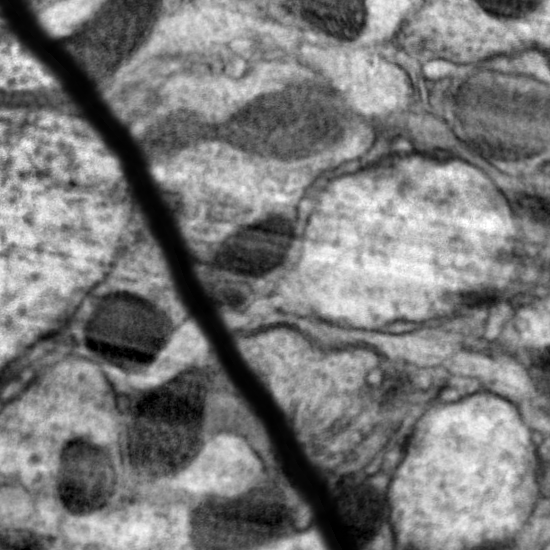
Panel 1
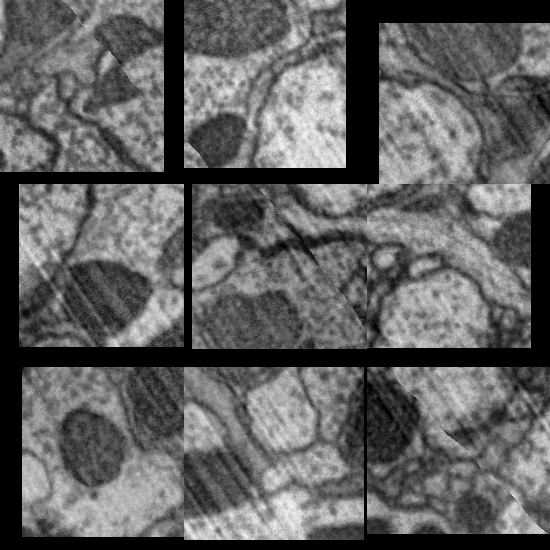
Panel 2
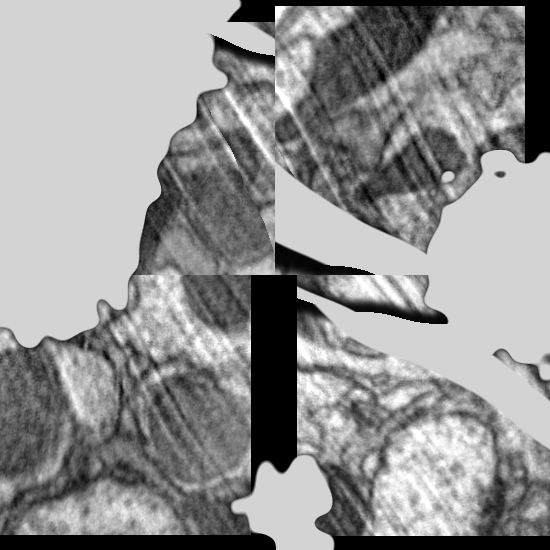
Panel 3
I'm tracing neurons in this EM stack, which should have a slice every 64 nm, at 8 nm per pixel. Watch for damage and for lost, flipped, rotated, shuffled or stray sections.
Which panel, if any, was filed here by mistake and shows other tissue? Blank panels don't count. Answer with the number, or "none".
none

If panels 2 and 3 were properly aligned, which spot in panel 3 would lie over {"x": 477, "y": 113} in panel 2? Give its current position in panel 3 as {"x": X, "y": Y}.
{"x": 188, "y": 518}

